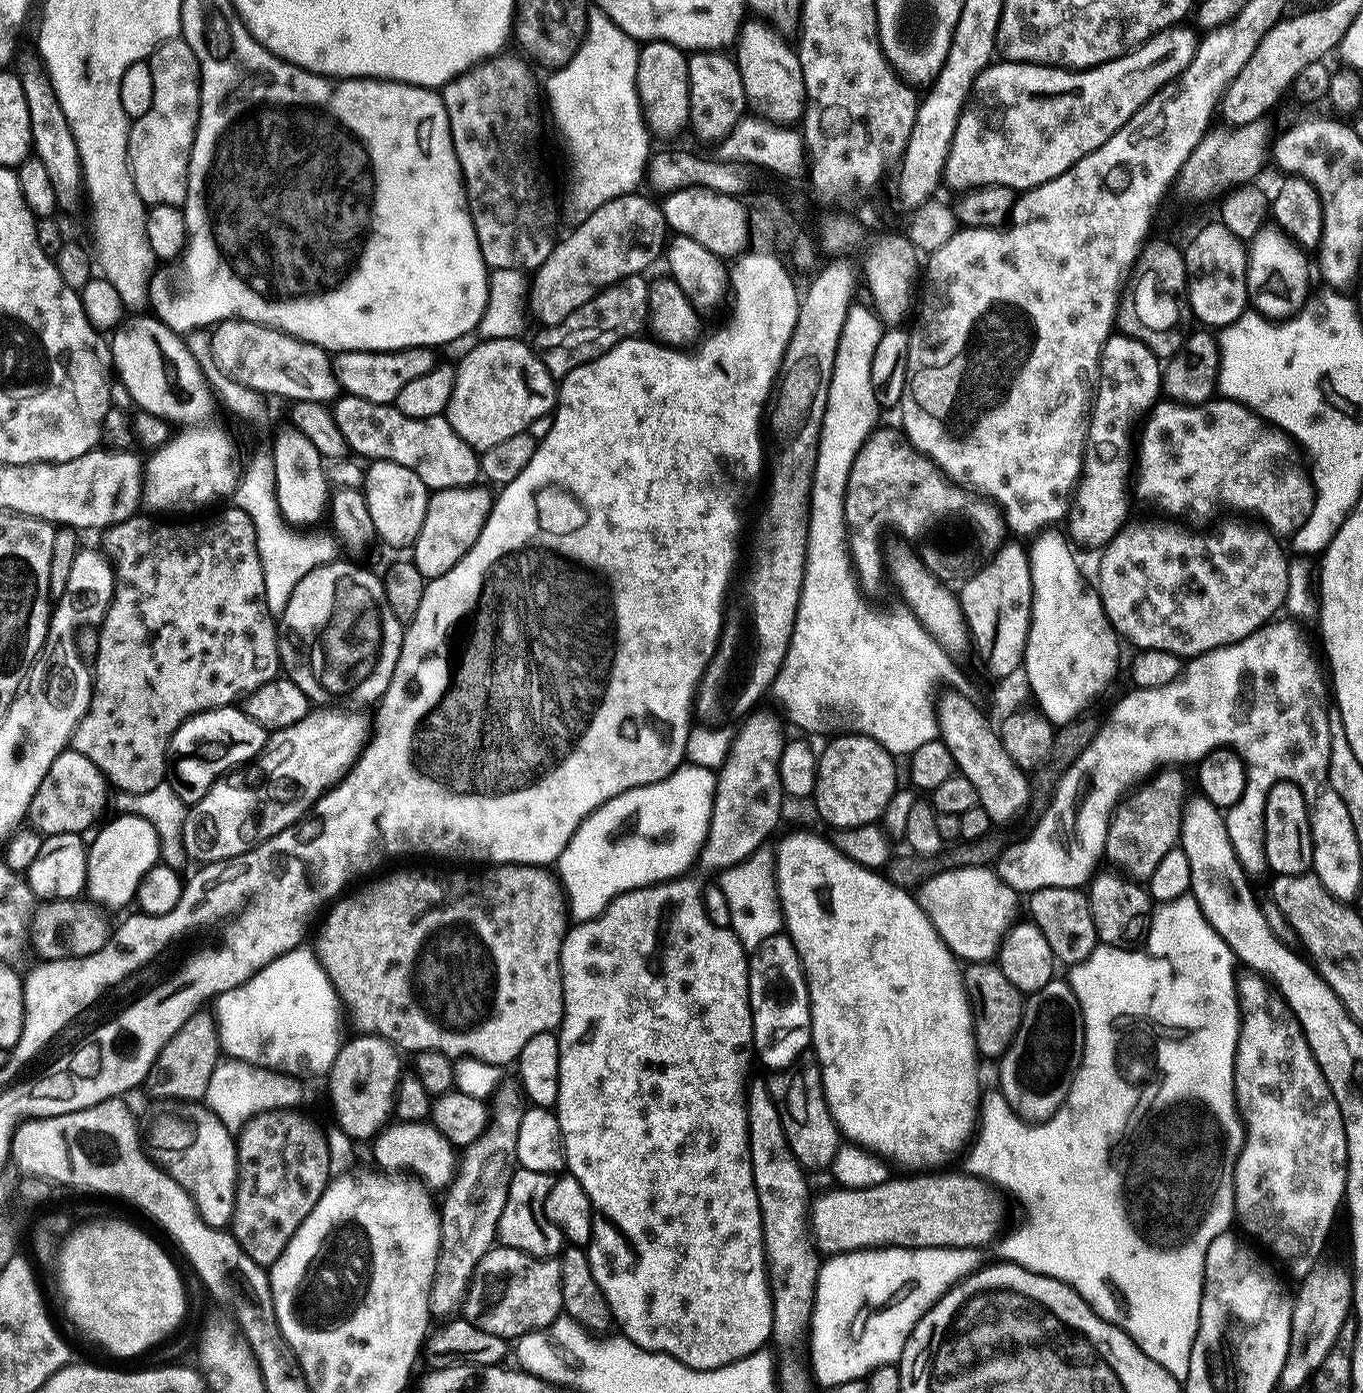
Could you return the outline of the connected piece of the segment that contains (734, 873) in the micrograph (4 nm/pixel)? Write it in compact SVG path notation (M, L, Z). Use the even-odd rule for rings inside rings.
M757 850L739 864L719 873L718 880L730 902L730 925L746 950L757 948L766 938L777 935L784 928L784 913L780 911L780 892L776 888L776 861L771 851Z

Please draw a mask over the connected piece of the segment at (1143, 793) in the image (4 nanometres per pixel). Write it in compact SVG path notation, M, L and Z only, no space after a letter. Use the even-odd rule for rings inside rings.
M1180 770L1157 771L1136 790L1138 792L1133 791L1127 798L1121 799L1112 814L1108 837L1104 843L1104 856L1116 867L1113 869L1119 870L1132 882L1147 882L1158 867L1158 862L1162 862L1162 854L1177 847L1185 792L1184 776L1176 771Z

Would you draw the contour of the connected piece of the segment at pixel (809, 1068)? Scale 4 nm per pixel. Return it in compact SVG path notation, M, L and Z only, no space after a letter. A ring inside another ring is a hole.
M805 1050L788 1068L781 1068L767 1077L768 1093L782 1118L782 1130L794 1158L805 1169L827 1167L842 1147L842 1133L832 1121L832 1112L824 1097L820 1064L811 1051Z

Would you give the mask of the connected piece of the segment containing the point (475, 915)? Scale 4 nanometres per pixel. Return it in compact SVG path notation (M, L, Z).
M498 864L488 866L485 872L452 872L436 881L432 881L428 872L392 872L362 885L353 896L341 895L323 913L324 921L323 916L319 921L320 933L316 936L314 951L328 981L336 989L339 1001L346 1004L355 1031L381 1036L400 1050L412 1048L413 1053L434 1050L449 1058L471 1058L484 1064L505 1066L519 1057L522 1046L526 1046L534 1034L559 1029L564 1018L560 951L564 945L564 934L570 927L570 908L560 880L548 871L547 867L538 864Z

